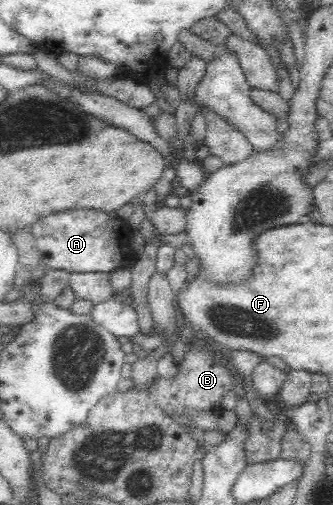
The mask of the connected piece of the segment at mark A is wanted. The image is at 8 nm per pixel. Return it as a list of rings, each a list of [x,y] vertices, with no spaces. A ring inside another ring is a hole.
[[[71,208],[51,212],[47,216],[41,216],[37,222],[31,225],[31,231],[35,235],[36,245],[39,249],[42,262],[51,268],[62,268],[67,272],[107,272],[123,268],[129,265],[133,257],[133,249],[130,246],[130,238],[133,228],[127,220],[122,219],[115,213],[109,213],[91,208]]]

